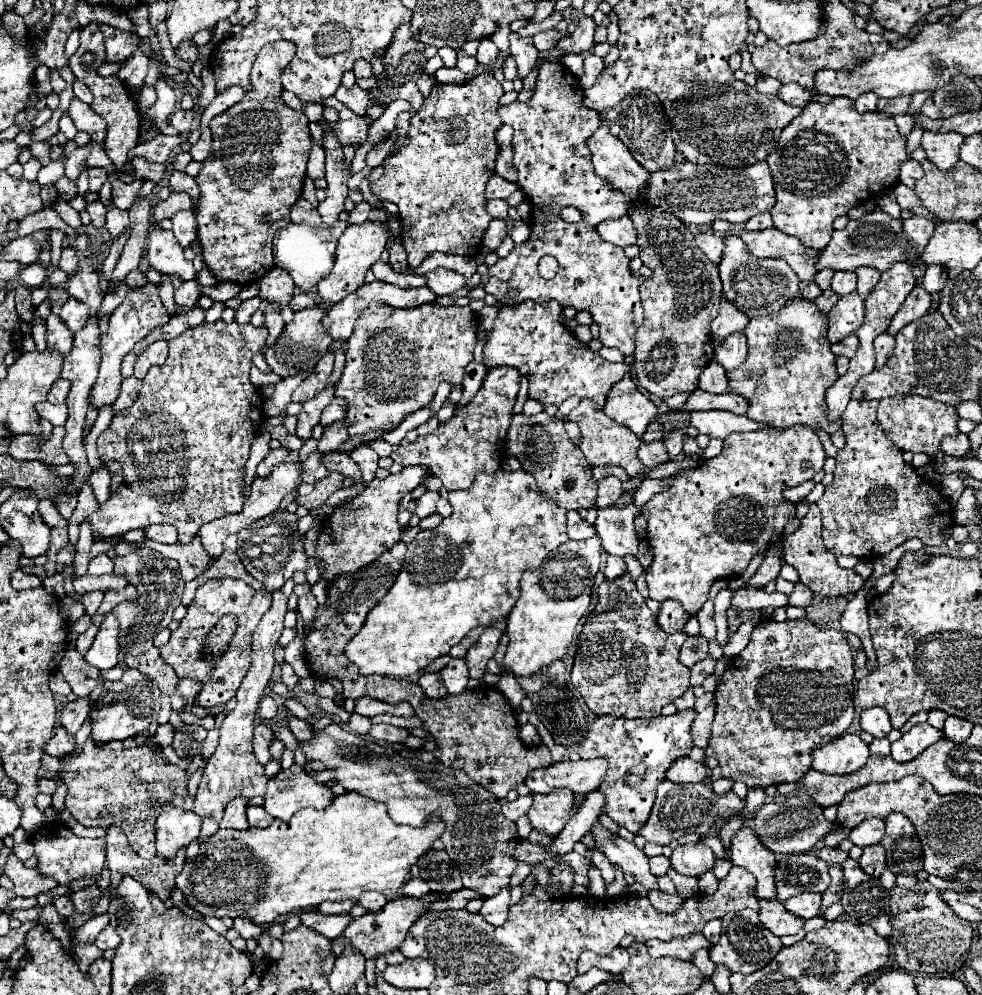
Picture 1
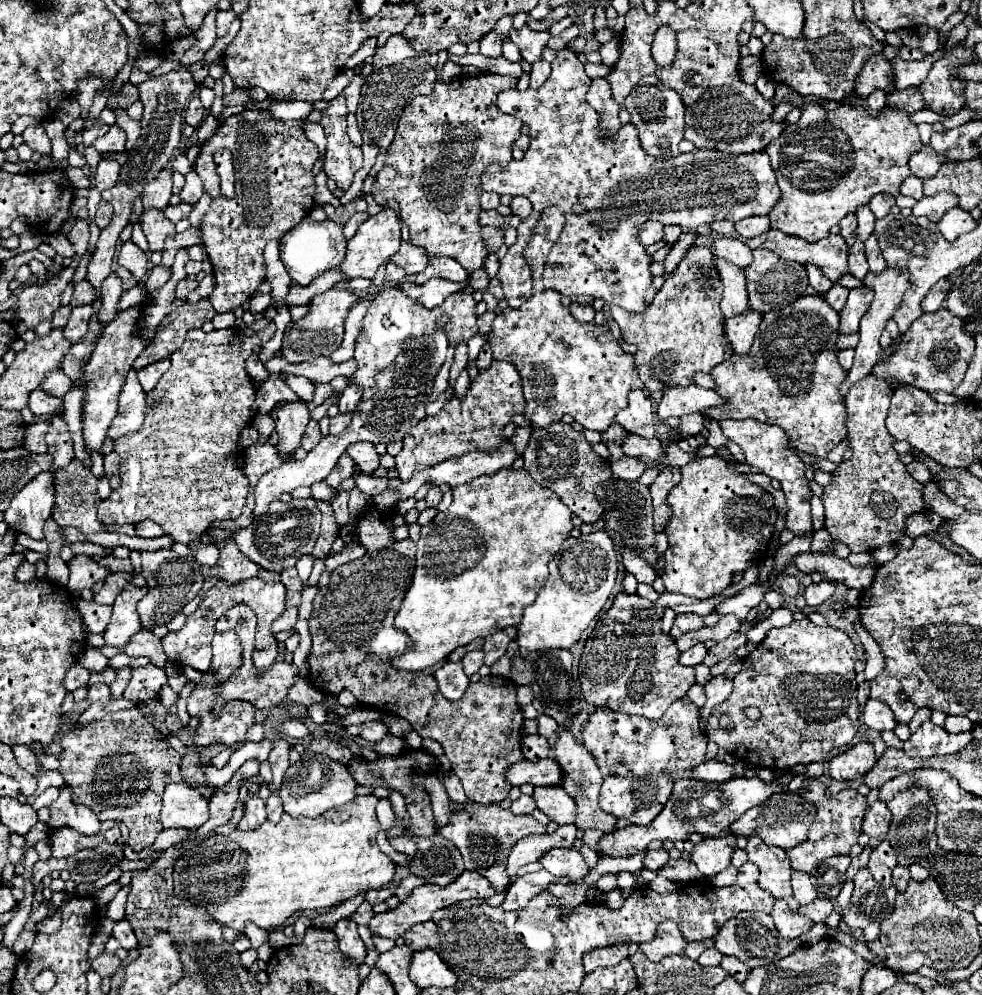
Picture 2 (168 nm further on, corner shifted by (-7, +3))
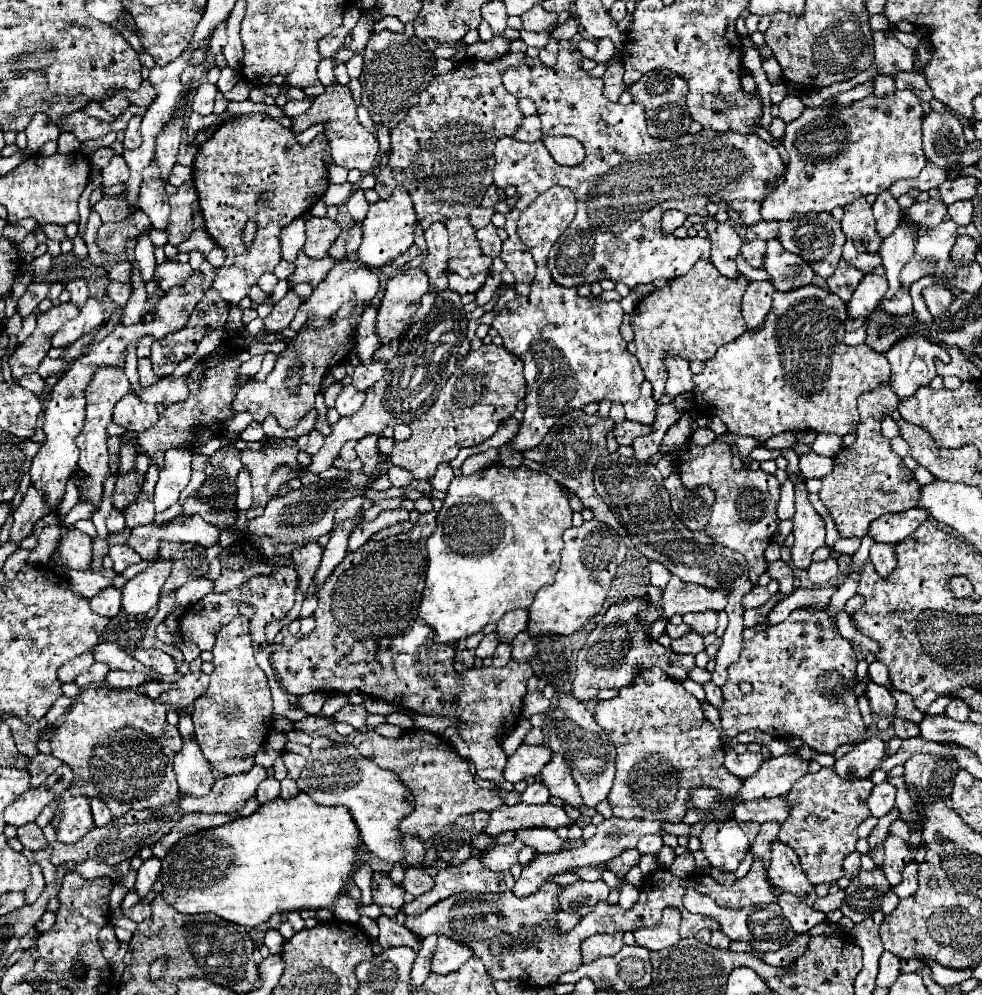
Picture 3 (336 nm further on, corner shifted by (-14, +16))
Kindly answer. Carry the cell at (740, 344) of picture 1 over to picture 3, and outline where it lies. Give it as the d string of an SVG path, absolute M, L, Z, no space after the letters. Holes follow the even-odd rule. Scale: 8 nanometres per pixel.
M749 282L743 294L743 304L741 304L741 312L749 330L757 328L767 316L771 308L773 292L775 292L775 286L771 282Z

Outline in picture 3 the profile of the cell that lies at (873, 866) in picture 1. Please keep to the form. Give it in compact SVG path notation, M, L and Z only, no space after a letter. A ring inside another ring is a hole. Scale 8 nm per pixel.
M889 834L885 838L885 864L883 864L883 872L885 872L885 876L887 876L891 886L897 886L901 882L901 872L903 872L903 868L909 862L913 862L913 852L905 844L905 840L901 840L899 836Z

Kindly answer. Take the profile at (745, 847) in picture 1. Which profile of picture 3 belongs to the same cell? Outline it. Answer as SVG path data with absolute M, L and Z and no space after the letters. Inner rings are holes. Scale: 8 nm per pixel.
M779 840L771 846L771 866L769 866L769 880L783 892L791 892L799 896L807 906L813 906L817 900L815 886L807 880L805 872L801 870L797 854Z

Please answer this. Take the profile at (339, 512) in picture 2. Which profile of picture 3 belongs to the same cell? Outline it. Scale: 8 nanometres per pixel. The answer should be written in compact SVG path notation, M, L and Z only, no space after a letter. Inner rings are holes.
M365 436L355 444L355 454L363 462L363 472L370 474L379 460L379 448L377 448L377 436Z

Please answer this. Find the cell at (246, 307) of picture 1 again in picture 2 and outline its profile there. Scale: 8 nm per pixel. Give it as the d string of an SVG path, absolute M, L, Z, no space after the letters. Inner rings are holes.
M254 295L250 297L250 313L262 313L270 307L270 295Z

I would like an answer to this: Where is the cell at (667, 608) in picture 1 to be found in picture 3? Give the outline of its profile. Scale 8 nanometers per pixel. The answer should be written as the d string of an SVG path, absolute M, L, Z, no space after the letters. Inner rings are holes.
M707 610L707 612L689 612L687 616L683 616L683 622L691 626L691 630L695 630L701 636L707 636L711 632L715 632L717 628L717 612L715 610Z

